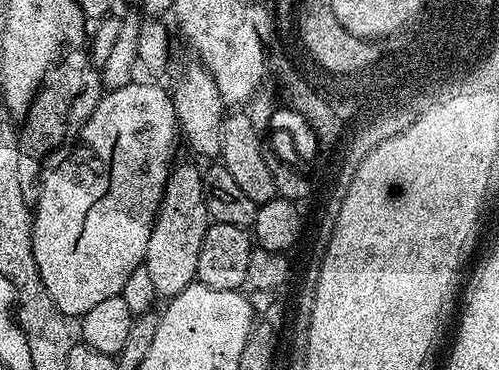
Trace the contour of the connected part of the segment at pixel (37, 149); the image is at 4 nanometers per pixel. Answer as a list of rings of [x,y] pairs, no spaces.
[[[78,48],[67,53],[56,68],[47,73],[45,82],[39,86],[38,93],[30,101],[30,108],[24,115],[26,123],[18,130],[20,192],[24,192],[26,205],[31,208],[38,203],[38,188],[47,165],[46,157],[64,138],[73,139],[81,131],[82,125],[88,116],[92,116],[92,112],[96,112],[96,104],[100,104],[102,99],[102,75],[99,67],[90,63],[84,51]]]

